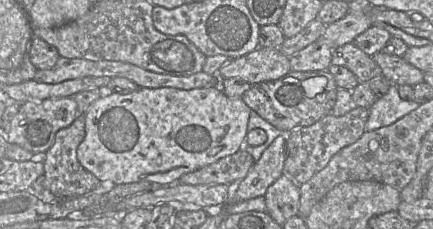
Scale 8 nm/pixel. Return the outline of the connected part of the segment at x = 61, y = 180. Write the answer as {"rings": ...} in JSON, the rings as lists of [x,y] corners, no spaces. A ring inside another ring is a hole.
{"rings":[[[79,115],[70,126],[57,132],[53,145],[44,154],[43,186],[55,199],[78,197],[105,187],[105,183],[78,161],[77,149],[85,135],[85,115]]]}

